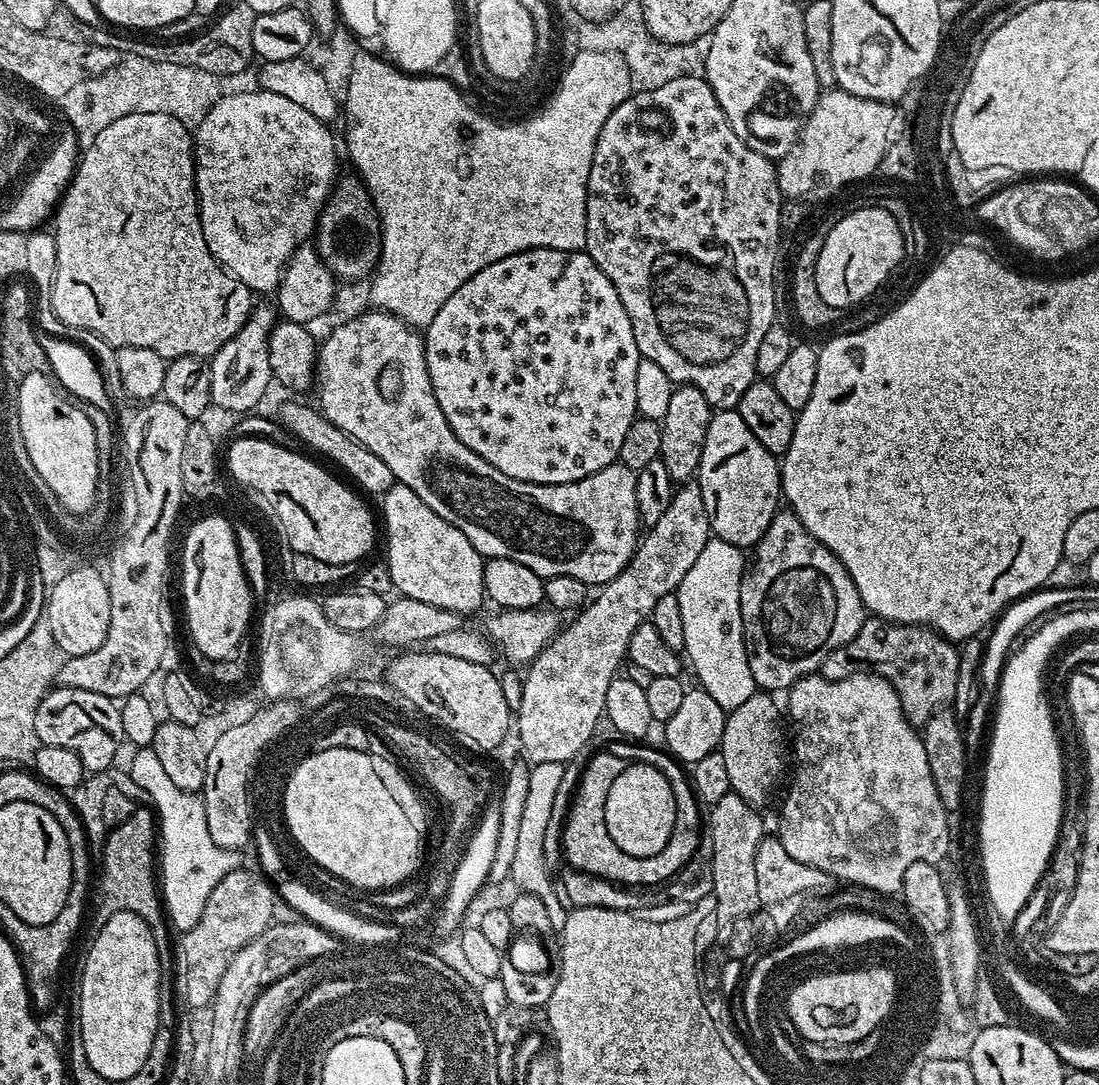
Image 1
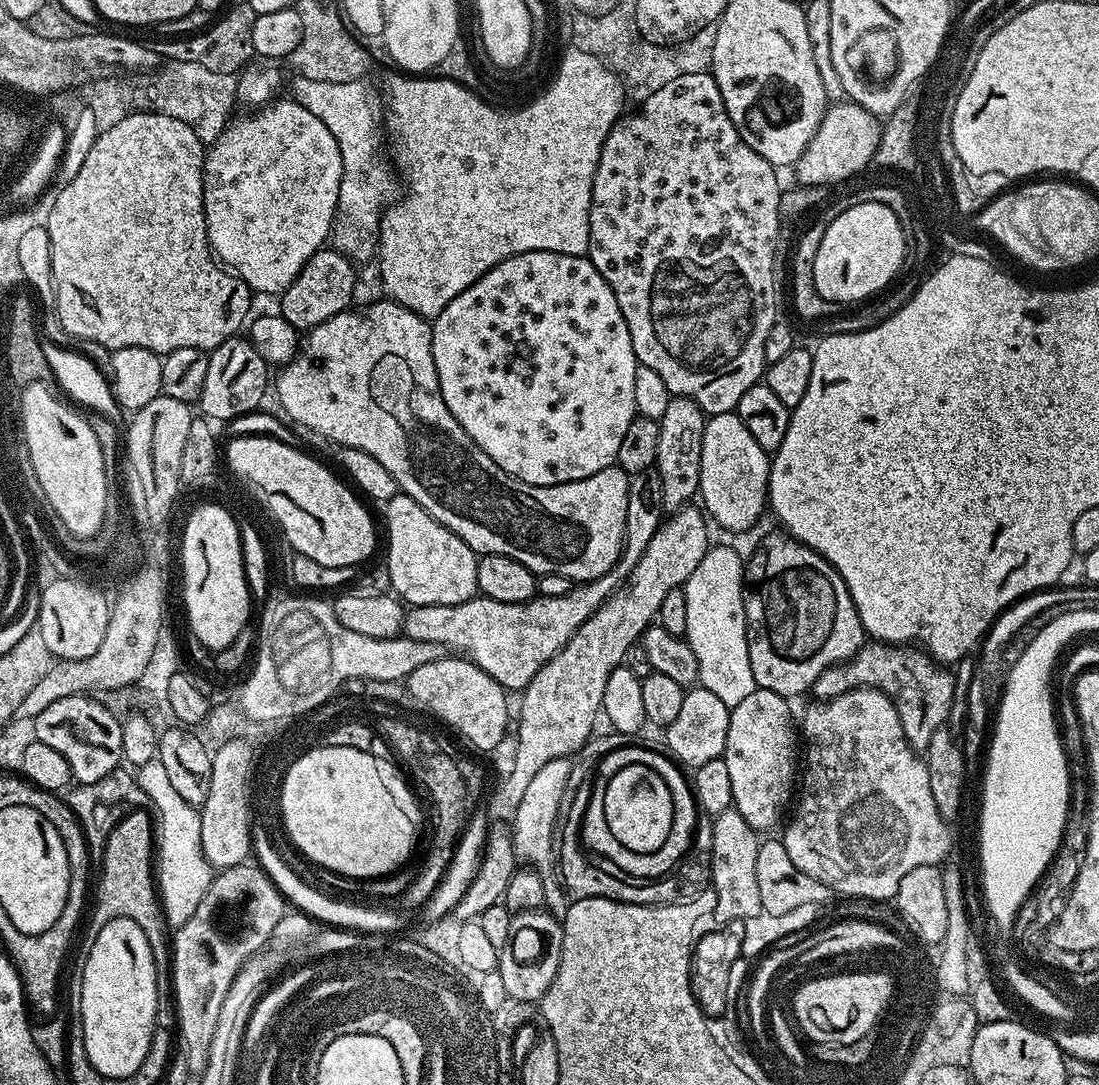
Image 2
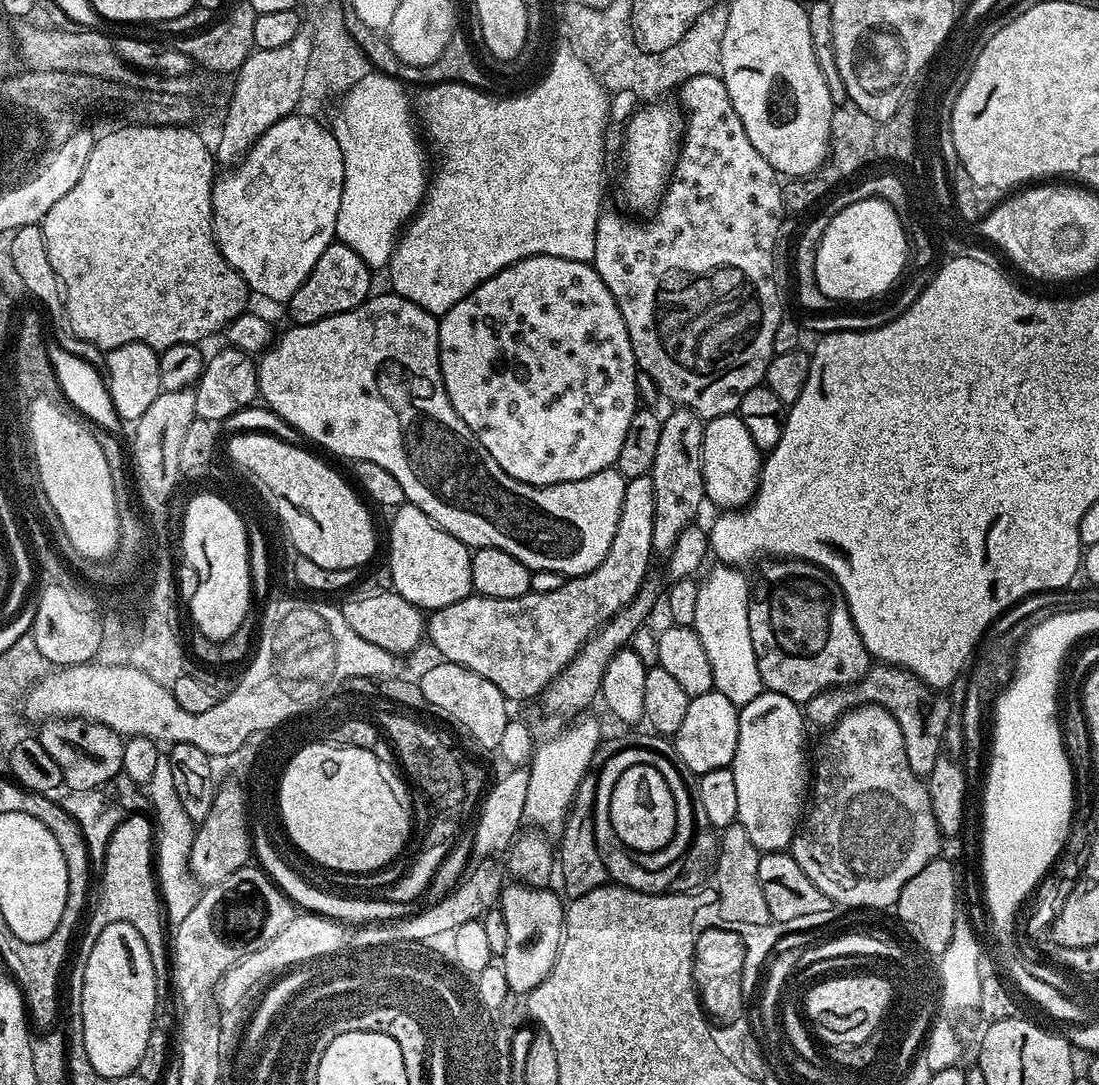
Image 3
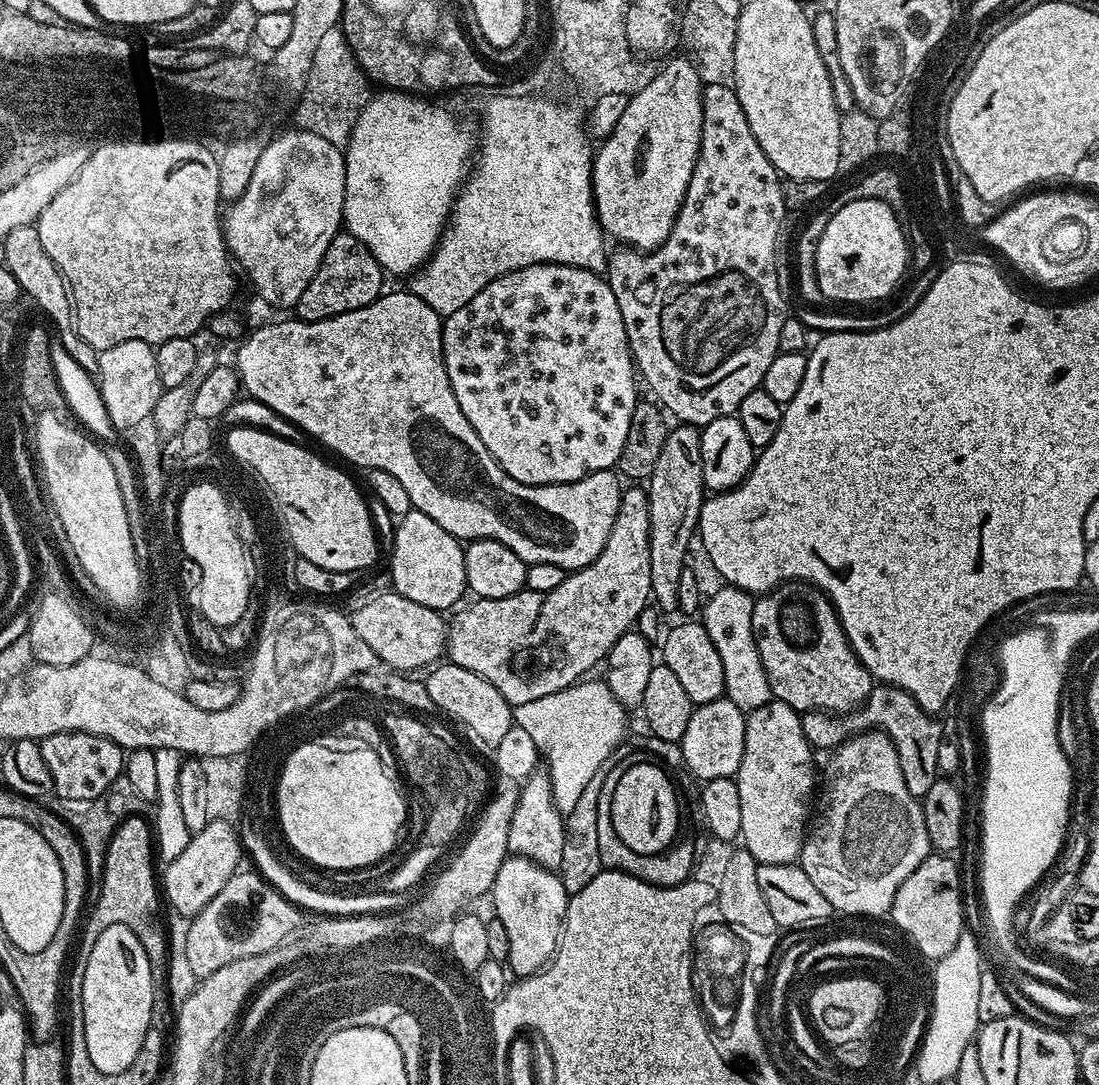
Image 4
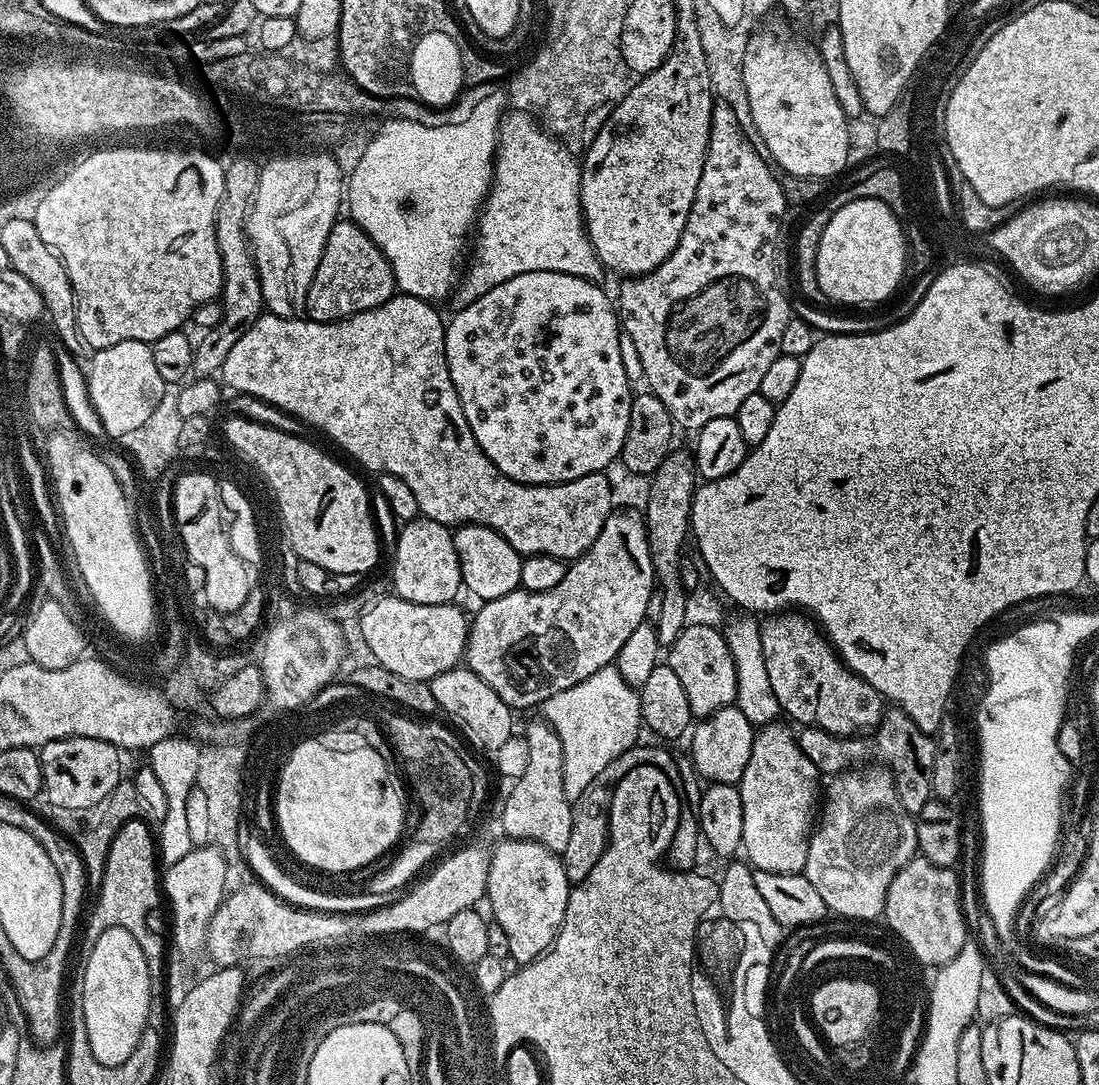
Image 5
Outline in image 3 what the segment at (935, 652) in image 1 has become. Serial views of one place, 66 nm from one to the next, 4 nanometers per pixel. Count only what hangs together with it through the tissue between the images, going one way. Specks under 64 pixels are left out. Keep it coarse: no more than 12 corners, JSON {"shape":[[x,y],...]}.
{"shape":[[877,663],[855,684],[803,705],[828,730],[850,708],[887,710],[910,770],[927,778],[942,756],[947,695]]}

